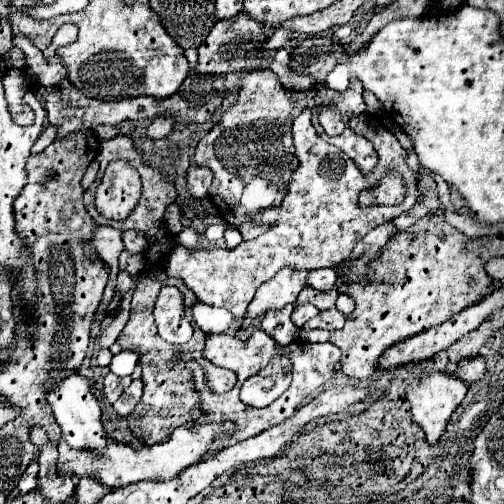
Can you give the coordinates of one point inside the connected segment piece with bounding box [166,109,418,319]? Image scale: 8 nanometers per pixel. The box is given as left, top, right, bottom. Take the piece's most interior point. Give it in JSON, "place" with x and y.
{"place":[319,222]}

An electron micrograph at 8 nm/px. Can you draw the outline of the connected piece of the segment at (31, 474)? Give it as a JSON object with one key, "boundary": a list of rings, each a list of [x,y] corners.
{"boundary":[[[32,461],[28,465],[28,469],[22,473],[20,477],[20,483],[18,483],[18,489],[20,489],[20,495],[26,495],[30,493],[32,489],[36,489],[36,475],[38,475],[38,463]]]}

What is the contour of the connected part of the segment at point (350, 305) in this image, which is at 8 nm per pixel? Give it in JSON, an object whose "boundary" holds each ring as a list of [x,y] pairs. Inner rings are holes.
{"boundary":[[[340,293],[338,295],[338,301],[336,301],[336,309],[342,312],[345,316],[348,316],[355,308],[355,301],[350,295],[344,295]]]}

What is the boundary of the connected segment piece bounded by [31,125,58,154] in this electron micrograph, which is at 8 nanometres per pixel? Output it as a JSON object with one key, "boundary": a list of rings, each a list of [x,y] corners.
{"boundary":[[[49,125],[44,128],[42,133],[32,146],[31,153],[40,153],[44,149],[46,149],[46,147],[48,147],[48,145],[50,145],[56,139],[57,131],[57,126]]]}

